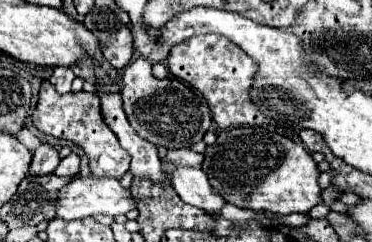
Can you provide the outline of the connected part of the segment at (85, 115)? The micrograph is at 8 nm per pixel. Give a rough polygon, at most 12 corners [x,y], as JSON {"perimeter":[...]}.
{"perimeter":[[44,81],[32,119],[70,139],[94,177],[128,173],[128,153],[100,115],[100,97],[60,95]]}

